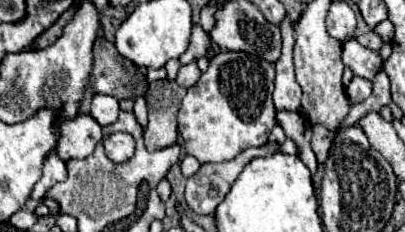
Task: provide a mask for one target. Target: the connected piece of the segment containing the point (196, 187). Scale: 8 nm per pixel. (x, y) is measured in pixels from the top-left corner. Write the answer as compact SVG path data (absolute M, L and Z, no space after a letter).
M268 142L258 148L244 150L238 158L222 164L204 164L186 184L186 202L198 214L212 214L216 206L226 198L232 184L244 170L244 166L258 156L272 156L280 150L278 142Z

